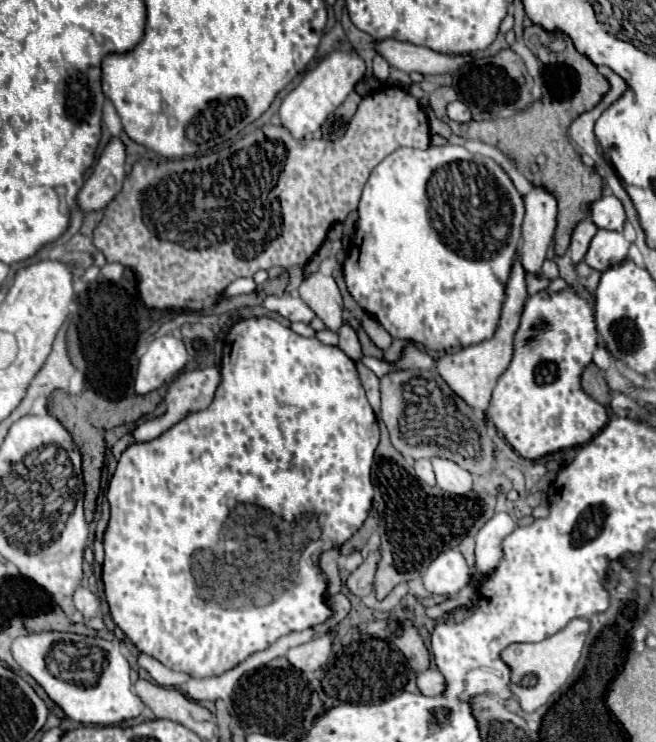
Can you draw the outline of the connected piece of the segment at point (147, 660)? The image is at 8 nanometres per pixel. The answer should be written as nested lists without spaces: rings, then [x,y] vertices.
[[[139,653],[137,665],[143,667],[155,679],[155,683],[163,685],[163,687],[181,687],[191,679],[185,673],[179,673],[179,671],[173,671],[173,669],[161,665],[157,659],[153,659],[153,657],[145,655],[145,653]]]

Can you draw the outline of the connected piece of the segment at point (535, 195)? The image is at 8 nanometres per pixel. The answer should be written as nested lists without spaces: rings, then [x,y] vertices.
[[[533,187],[525,195],[525,221],[523,221],[523,245],[521,245],[521,265],[527,273],[541,275],[541,265],[547,257],[547,247],[553,241],[557,201],[541,187]]]

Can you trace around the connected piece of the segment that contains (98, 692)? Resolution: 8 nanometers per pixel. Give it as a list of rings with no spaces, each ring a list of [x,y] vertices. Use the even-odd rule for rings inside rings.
[[[59,631],[29,633],[23,637],[17,637],[11,645],[13,659],[45,689],[49,699],[59,705],[69,719],[85,725],[113,725],[143,713],[145,705],[131,691],[131,667],[117,641]]]

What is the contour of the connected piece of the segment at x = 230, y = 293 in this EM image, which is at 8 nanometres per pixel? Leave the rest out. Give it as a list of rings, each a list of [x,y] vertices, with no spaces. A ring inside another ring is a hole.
[[[237,279],[237,281],[233,281],[227,289],[225,289],[225,297],[235,297],[235,295],[243,295],[243,293],[251,293],[251,291],[255,291],[255,281],[253,279]]]

